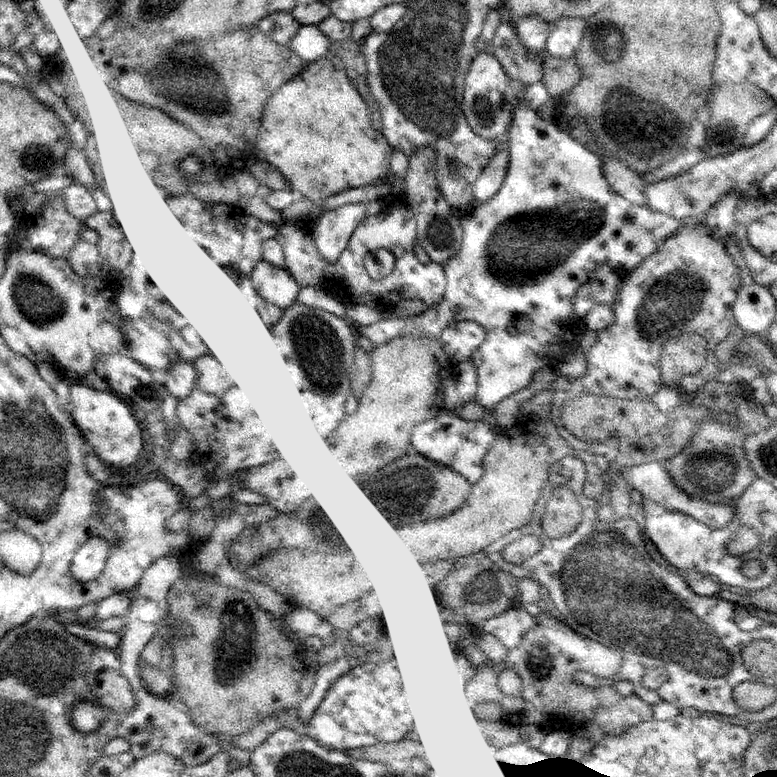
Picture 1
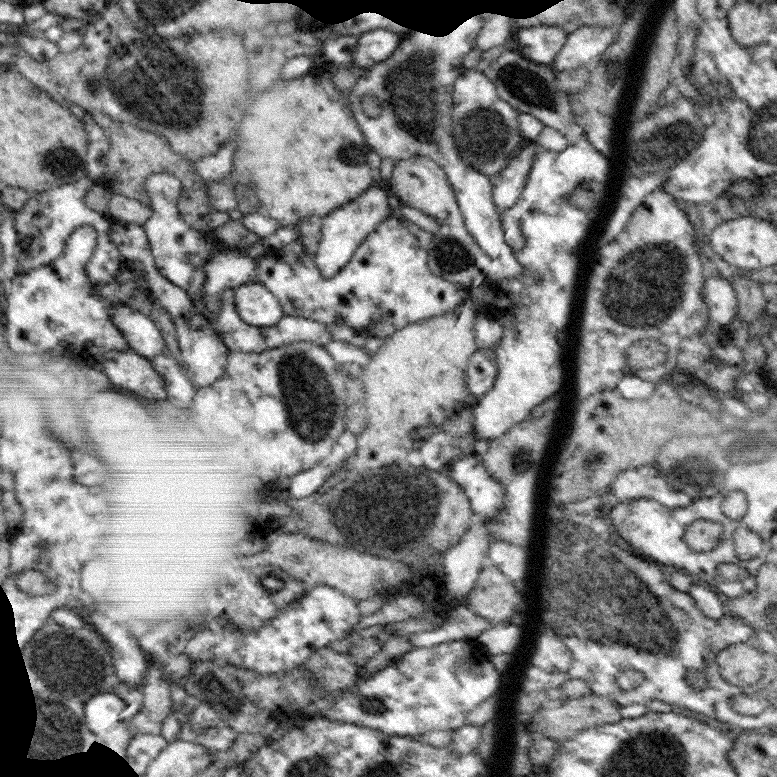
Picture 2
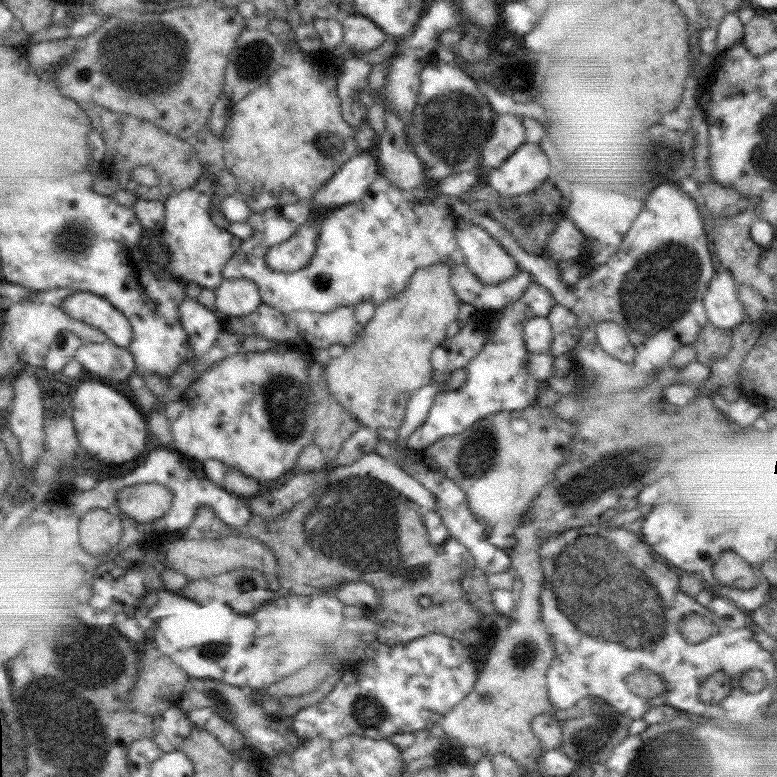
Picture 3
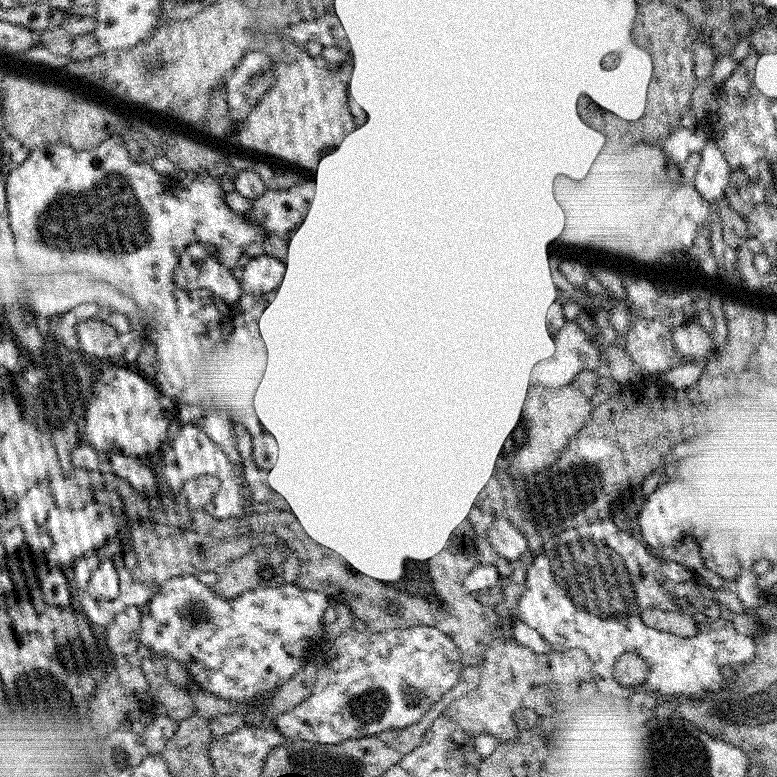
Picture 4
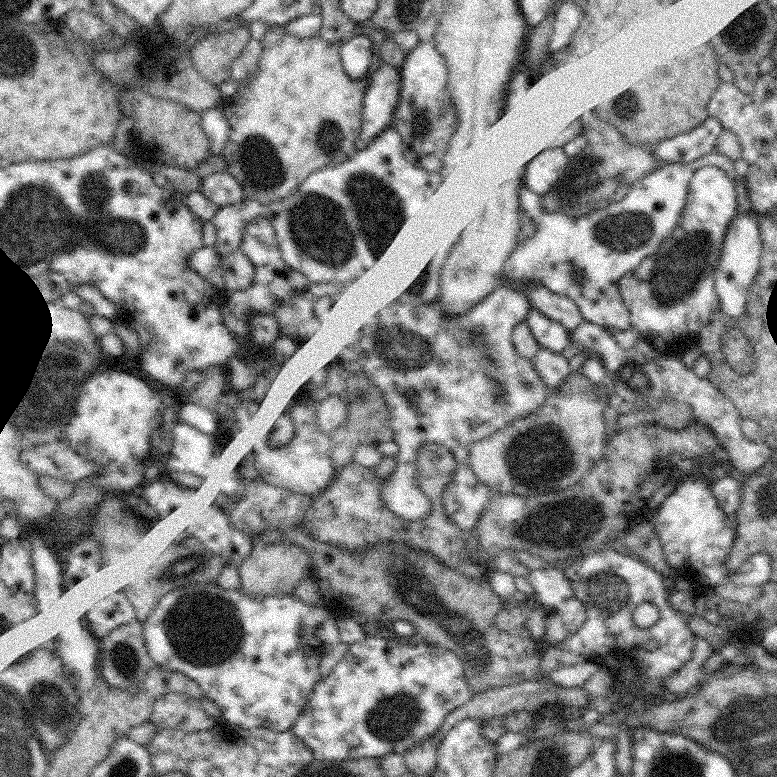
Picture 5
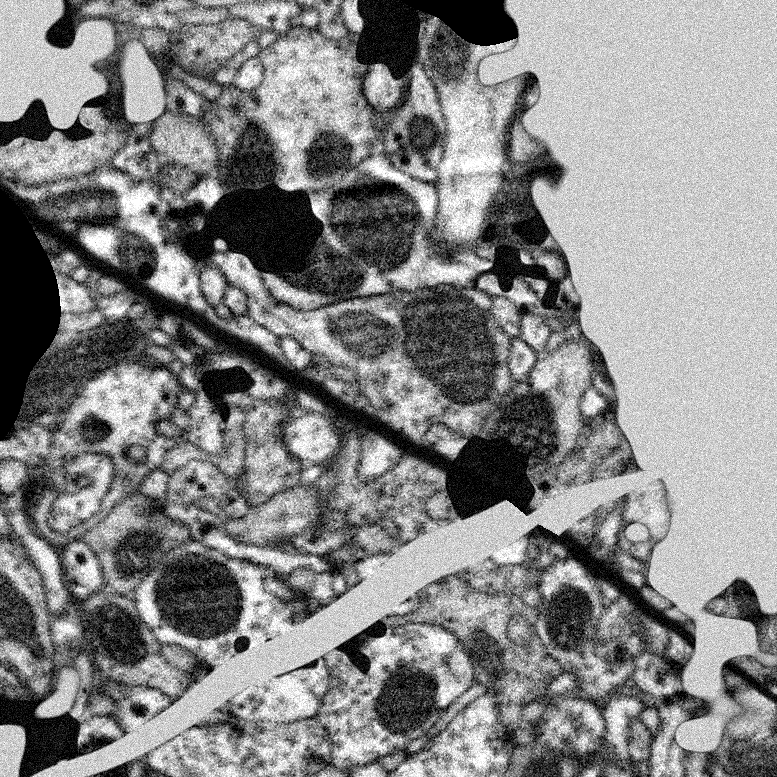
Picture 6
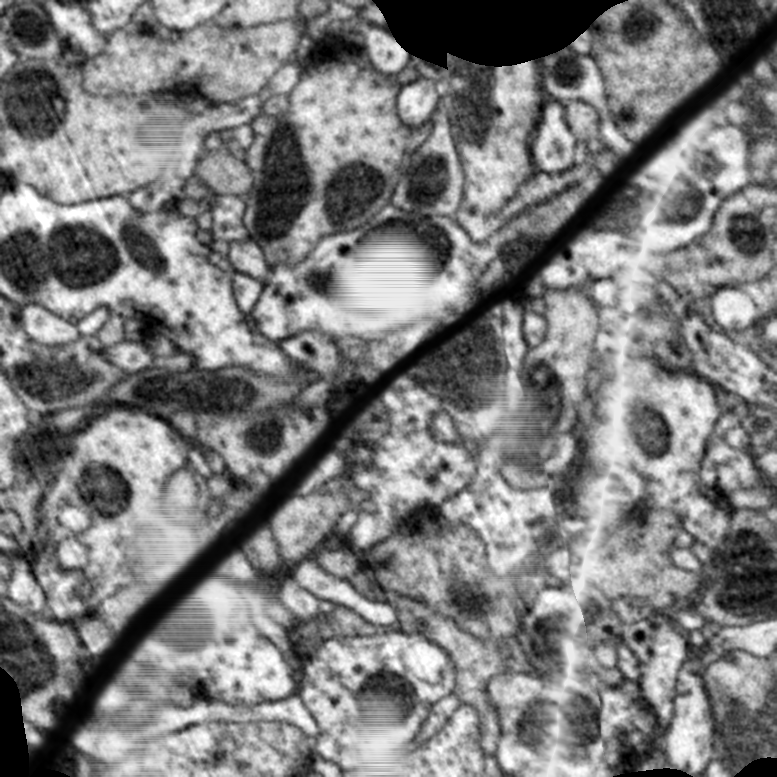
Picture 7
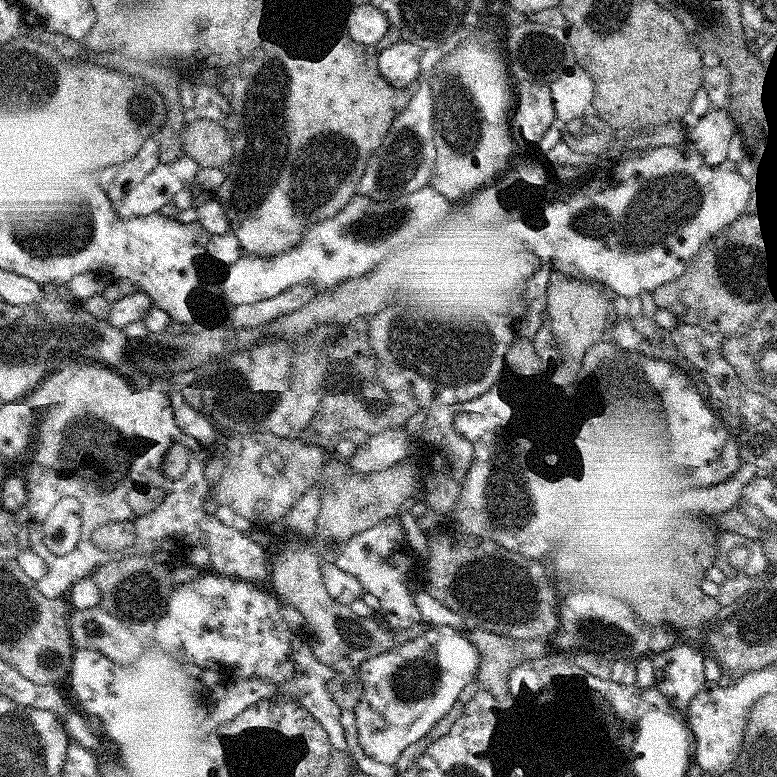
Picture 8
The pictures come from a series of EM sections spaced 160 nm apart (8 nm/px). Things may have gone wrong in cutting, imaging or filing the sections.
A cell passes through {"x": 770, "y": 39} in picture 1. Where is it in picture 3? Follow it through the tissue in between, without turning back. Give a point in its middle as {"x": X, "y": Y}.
{"x": 761, "y": 37}

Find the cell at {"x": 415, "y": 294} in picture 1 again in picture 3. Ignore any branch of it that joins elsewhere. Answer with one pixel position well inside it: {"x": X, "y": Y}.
{"x": 367, "y": 251}

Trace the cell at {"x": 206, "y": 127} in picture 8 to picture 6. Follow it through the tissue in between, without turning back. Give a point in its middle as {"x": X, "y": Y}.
{"x": 179, "y": 141}

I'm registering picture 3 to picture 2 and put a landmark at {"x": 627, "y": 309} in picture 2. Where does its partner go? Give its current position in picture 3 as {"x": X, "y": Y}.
{"x": 633, "y": 325}

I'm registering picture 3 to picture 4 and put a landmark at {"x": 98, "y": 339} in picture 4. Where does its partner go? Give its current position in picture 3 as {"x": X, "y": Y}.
{"x": 81, "y": 356}

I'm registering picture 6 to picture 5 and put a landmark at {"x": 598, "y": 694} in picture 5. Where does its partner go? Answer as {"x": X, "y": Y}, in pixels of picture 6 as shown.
{"x": 604, "y": 688}

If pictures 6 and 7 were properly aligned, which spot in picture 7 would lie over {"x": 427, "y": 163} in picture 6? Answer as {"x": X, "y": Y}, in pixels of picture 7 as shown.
{"x": 451, "y": 198}

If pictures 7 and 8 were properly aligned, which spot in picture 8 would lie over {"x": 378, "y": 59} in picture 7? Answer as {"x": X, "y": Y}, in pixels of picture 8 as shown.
{"x": 353, "y": 28}

